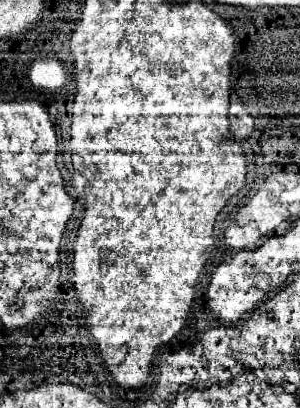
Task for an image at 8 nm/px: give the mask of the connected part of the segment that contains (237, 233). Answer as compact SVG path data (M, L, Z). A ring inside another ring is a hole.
M247 223L247 225L231 225L225 231L225 243L233 249L247 249L247 247L255 247L261 241L261 233L257 229L255 223Z

